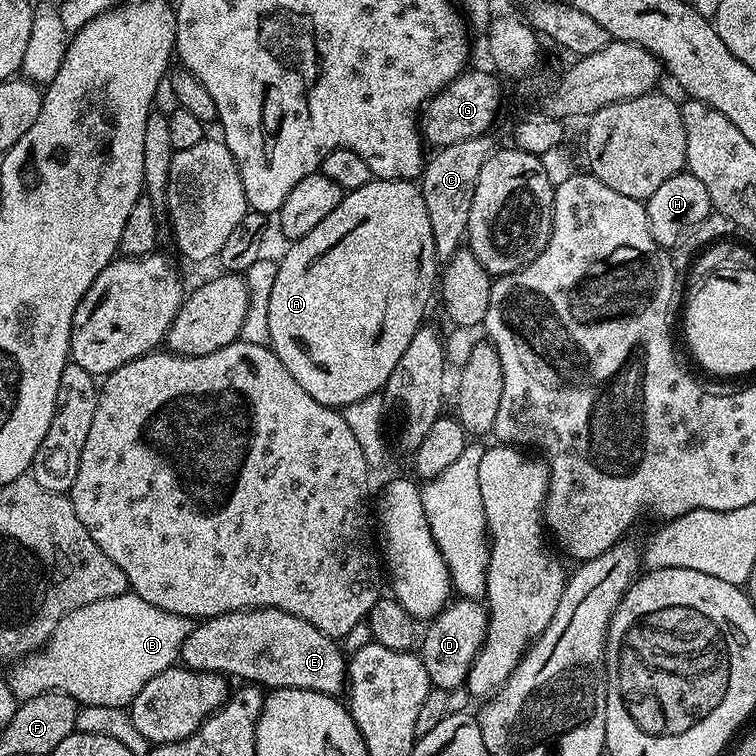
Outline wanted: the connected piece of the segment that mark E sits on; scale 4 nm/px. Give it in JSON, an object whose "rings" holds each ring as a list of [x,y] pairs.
{"rings":[[[277,608],[245,609],[243,612],[227,612],[221,616],[209,616],[201,619],[193,627],[192,632],[186,638],[186,642],[182,642],[179,663],[185,668],[193,668],[195,672],[218,672],[228,678],[237,676],[240,682],[249,682],[272,690],[277,688],[310,689],[315,692],[326,693],[328,696],[336,696],[343,693],[346,688],[346,656],[340,653],[340,648],[336,644],[339,643],[333,637],[322,634],[317,627],[311,626],[305,619],[298,618],[288,611],[278,610]]]}

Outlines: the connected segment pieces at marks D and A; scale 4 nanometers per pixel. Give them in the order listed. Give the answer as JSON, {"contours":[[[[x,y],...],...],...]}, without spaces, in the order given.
{"contours":[[[[456,598],[445,603],[443,610],[437,616],[431,617],[429,624],[432,625],[425,632],[423,629],[422,639],[418,644],[418,655],[426,666],[429,685],[449,690],[463,689],[488,636],[487,607],[479,600]]],[[[373,178],[366,186],[358,186],[358,190],[345,192],[342,202],[310,230],[300,240],[291,241],[287,245],[284,257],[279,257],[276,266],[276,277],[274,278],[274,290],[270,290],[270,334],[269,343],[271,350],[294,374],[294,382],[314,398],[314,402],[322,402],[327,408],[343,410],[350,407],[354,402],[365,400],[367,396],[377,395],[385,387],[390,374],[398,365],[398,360],[402,358],[410,340],[414,338],[415,332],[425,323],[424,311],[428,308],[428,303],[434,300],[434,289],[438,284],[438,268],[436,264],[438,257],[434,250],[434,230],[430,230],[430,214],[426,214],[426,202],[420,193],[419,183],[411,180],[381,180]]]]}

